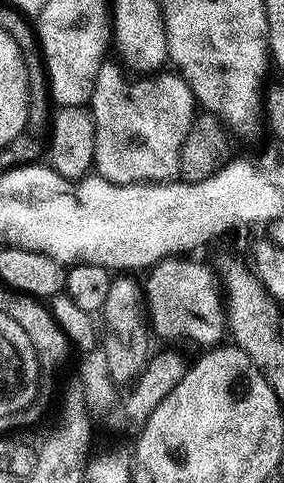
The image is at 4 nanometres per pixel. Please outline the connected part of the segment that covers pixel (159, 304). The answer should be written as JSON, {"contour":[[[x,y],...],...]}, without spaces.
{"contour":[[[190,256],[163,258],[149,267],[144,279],[149,329],[157,337],[159,334],[170,342],[195,342],[198,346],[214,348],[228,334],[224,294],[220,289],[219,275],[215,271],[213,274],[204,263],[192,259]]]}

